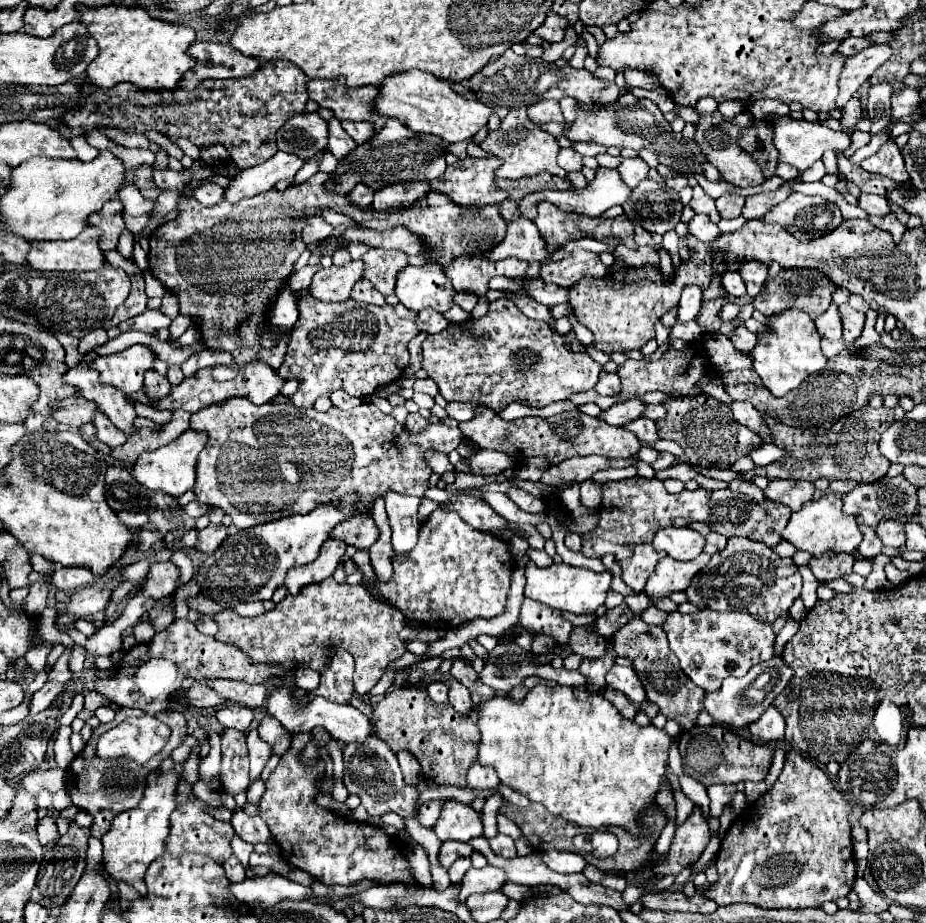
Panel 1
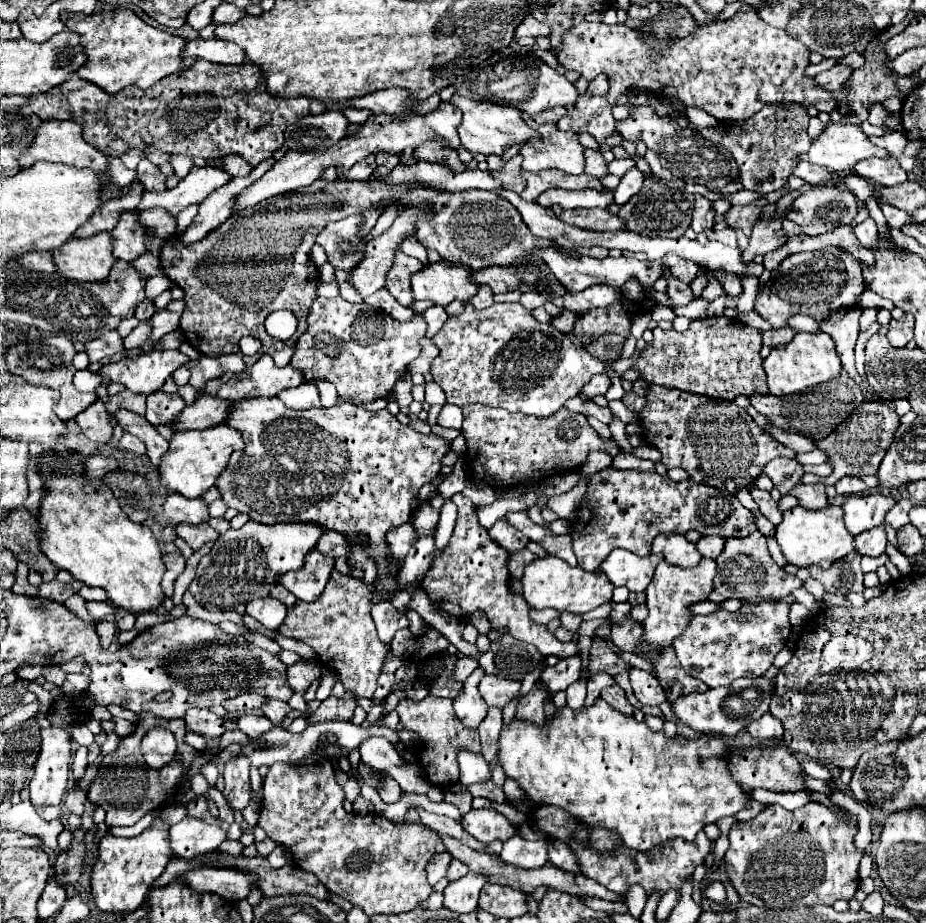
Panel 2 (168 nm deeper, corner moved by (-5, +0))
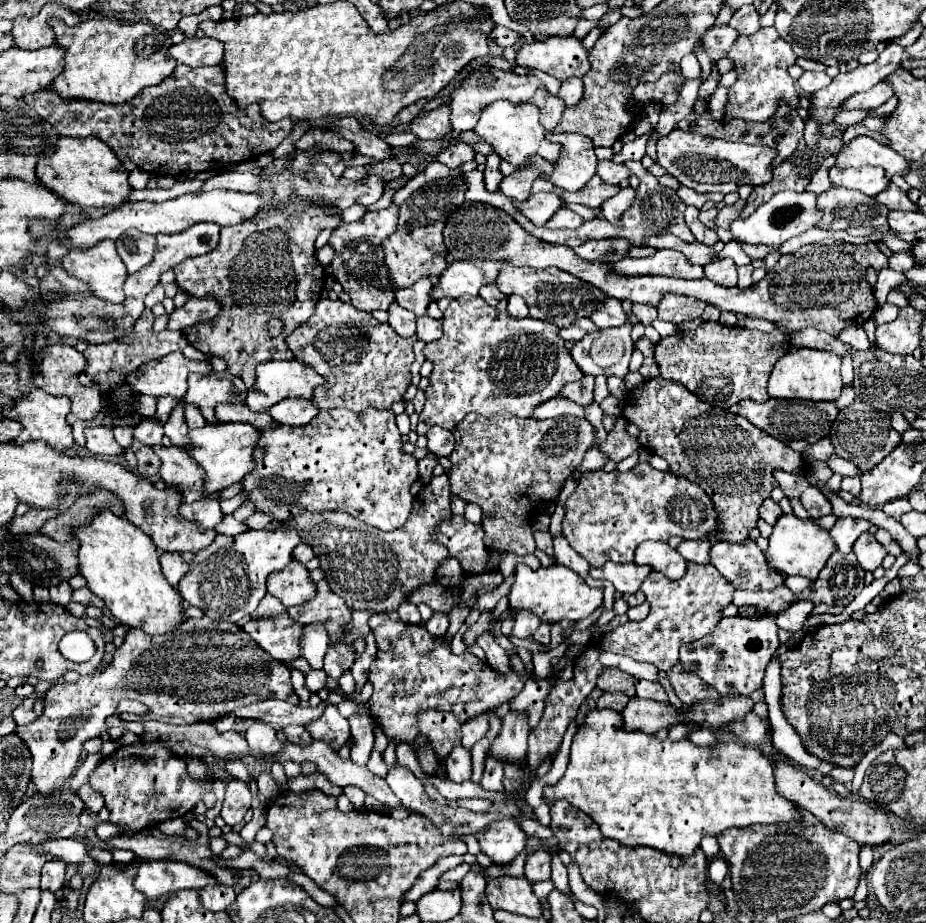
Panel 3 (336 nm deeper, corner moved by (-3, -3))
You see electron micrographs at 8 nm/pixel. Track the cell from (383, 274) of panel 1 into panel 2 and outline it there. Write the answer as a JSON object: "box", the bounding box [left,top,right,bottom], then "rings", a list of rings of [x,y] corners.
{"box":[386,251,422,307],"rings":[[[398,251],[398,255],[394,257],[394,267],[388,271],[388,277],[386,277],[386,289],[398,303],[406,307],[410,307],[414,301],[410,291],[410,273],[418,269],[422,269],[422,263],[418,259]]]}

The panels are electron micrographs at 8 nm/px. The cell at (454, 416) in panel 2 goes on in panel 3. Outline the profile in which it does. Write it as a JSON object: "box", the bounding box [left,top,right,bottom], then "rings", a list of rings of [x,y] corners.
{"box":[426,426,456,456],"rings":[[[440,426],[430,428],[428,434],[426,434],[426,438],[428,438],[426,450],[430,454],[434,454],[434,456],[448,456],[450,450],[454,448],[454,442],[456,442],[454,436],[452,436],[452,432],[448,432],[448,430],[440,428]]]}

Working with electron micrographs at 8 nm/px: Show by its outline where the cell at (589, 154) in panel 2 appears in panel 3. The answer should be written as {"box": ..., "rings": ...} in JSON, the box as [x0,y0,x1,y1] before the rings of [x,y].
{"box":[598,160,632,184],"rings":[[[600,160],[598,162],[598,176],[604,182],[610,184],[620,184],[622,180],[628,180],[632,176],[632,172],[624,166],[624,164],[616,164],[612,160]]]}

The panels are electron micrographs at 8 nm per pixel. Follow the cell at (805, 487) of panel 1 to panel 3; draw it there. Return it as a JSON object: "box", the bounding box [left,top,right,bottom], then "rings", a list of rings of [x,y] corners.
{"box":[800,486,832,518],"rings":[[[808,486],[808,488],[804,490],[804,494],[800,496],[800,502],[804,504],[804,508],[808,510],[808,514],[810,514],[812,518],[820,518],[820,516],[826,516],[826,514],[832,512],[830,502],[828,502],[828,500],[824,498],[824,494],[822,494],[818,488],[814,488],[814,486]]]}

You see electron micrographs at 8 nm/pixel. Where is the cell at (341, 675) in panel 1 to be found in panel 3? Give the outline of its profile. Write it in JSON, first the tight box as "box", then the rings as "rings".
{"box":[306,706,350,750],"rings":[[[328,706],[320,720],[308,722],[306,730],[312,734],[312,738],[324,740],[334,750],[340,750],[350,738],[350,724],[340,716],[336,706]]]}

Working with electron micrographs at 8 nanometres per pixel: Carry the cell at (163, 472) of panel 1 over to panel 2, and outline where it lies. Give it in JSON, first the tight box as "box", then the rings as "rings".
{"box":[158,425,244,499],"rings":[[[226,425],[178,431],[170,439],[170,449],[160,459],[160,465],[158,465],[160,481],[166,485],[170,493],[180,493],[180,495],[186,495],[188,499],[196,499],[216,483],[218,475],[226,469],[226,461],[230,453],[242,447],[244,447],[244,441],[240,433]]]}

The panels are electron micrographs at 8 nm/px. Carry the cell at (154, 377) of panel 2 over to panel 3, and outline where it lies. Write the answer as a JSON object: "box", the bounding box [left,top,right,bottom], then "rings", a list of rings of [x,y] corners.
{"box":[128,352,212,400],"rings":[[[170,352],[140,368],[136,376],[128,376],[128,384],[138,394],[154,398],[172,396],[180,400],[186,394],[186,376],[192,372],[210,374],[212,364],[208,360],[188,360],[182,352]]]}

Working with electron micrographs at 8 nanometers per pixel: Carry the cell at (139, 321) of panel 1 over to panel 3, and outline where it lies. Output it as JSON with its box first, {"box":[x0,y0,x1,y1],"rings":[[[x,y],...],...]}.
{"box":[168,296,222,330],"rings":[[[212,296],[190,298],[182,308],[176,308],[170,314],[168,330],[184,330],[196,322],[208,322],[208,320],[216,318],[220,312],[222,312],[222,306]]]}

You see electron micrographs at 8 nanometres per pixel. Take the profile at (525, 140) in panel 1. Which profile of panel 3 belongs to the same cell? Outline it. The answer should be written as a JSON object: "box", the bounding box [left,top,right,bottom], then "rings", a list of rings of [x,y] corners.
{"box":[548,134,598,192],"rings":[[[548,134],[548,138],[564,146],[556,162],[554,174],[550,176],[552,182],[568,192],[584,188],[588,180],[596,174],[598,166],[592,140],[580,134]]]}

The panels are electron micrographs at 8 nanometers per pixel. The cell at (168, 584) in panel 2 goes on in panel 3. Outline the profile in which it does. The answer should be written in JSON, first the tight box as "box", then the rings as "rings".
{"box":[160,552,190,586],"rings":[[[164,552],[164,554],[160,556],[160,564],[162,564],[162,572],[164,572],[166,580],[168,580],[172,586],[178,586],[180,578],[182,578],[182,576],[188,572],[188,568],[190,568],[188,562],[184,562],[180,554],[168,554],[168,552]]]}

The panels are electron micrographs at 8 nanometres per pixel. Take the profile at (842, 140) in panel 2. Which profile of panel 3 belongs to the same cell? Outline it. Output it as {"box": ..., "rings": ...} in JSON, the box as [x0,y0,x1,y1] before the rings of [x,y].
{"box":[838,136,910,180],"rings":[[[856,136],[844,150],[838,154],[840,168],[862,168],[862,166],[880,166],[884,168],[884,176],[892,180],[892,176],[906,176],[910,162],[894,152],[888,146],[882,146],[870,136]]]}

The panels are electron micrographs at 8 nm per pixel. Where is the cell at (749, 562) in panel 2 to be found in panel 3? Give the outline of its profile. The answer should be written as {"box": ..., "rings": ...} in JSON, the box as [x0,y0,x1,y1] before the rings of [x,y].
{"box":[710,538,784,590],"rings":[[[750,538],[740,544],[714,542],[710,548],[710,564],[736,566],[734,572],[722,568],[722,574],[732,580],[736,588],[772,590],[784,584],[782,576],[764,564],[764,552]]]}

